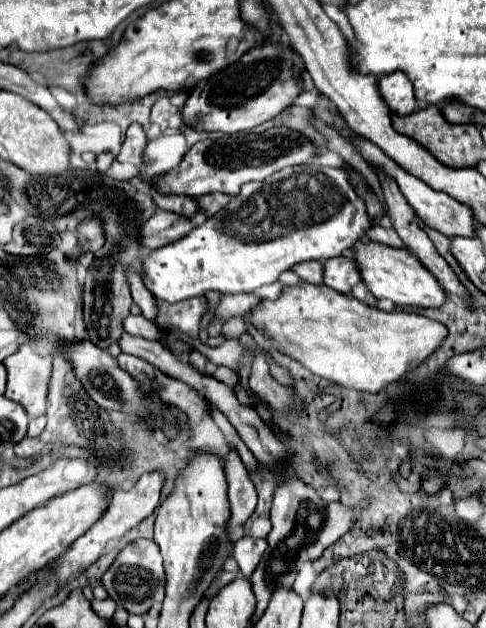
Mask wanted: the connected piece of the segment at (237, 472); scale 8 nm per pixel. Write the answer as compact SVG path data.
M231 451L225 457L225 477L229 485L229 503L231 503L231 521L229 521L227 531L231 535L233 529L243 525L255 511L257 493L237 451Z

